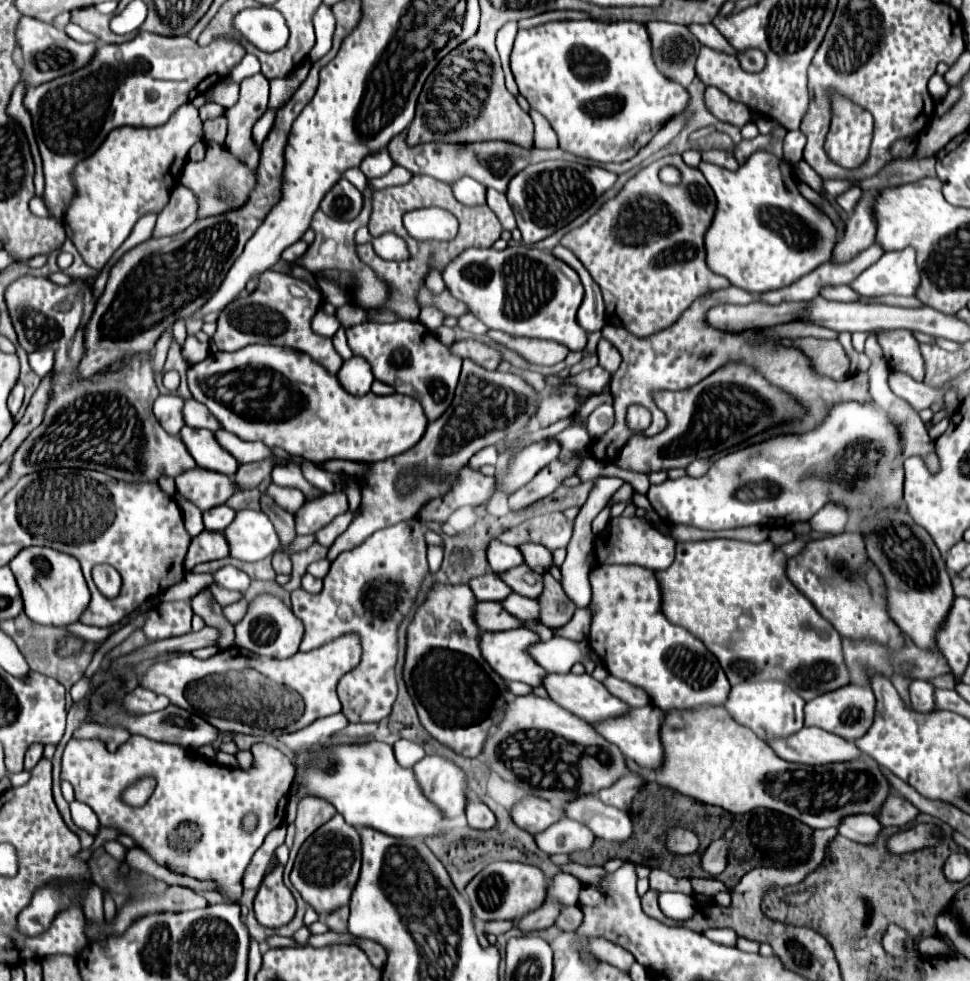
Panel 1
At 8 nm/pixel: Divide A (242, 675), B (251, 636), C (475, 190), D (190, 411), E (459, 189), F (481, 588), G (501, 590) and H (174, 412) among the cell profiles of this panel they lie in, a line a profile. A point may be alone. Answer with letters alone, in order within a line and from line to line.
A
B
C E
D
F G
H

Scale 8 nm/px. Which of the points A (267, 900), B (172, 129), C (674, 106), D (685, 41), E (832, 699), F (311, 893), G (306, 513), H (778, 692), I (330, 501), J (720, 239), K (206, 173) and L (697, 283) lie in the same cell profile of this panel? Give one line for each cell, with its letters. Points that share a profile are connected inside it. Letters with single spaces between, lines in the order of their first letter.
A
B
C
D
E
F
G I
H
J
K
L

